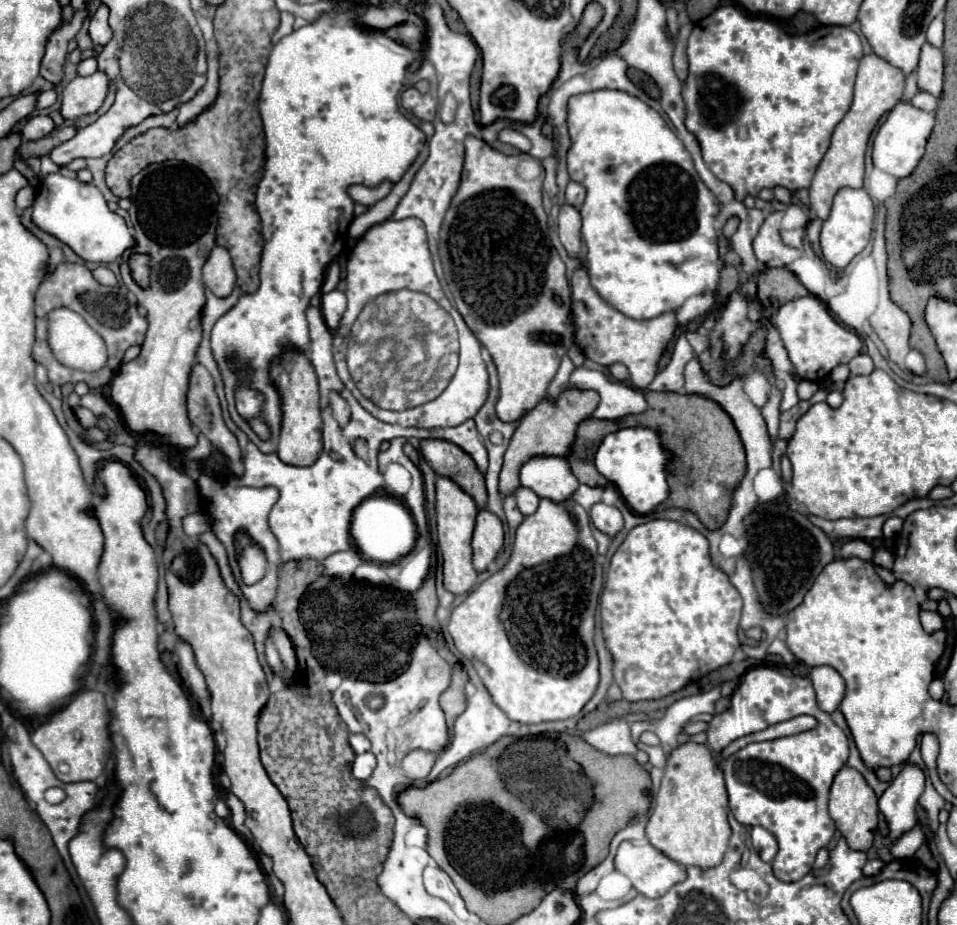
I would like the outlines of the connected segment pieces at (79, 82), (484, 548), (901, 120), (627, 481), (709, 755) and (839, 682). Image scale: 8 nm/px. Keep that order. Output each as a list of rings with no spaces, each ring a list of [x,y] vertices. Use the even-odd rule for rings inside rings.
[[[96,71],[88,77],[74,77],[62,91],[62,117],[78,119],[80,115],[96,113],[108,93],[108,75]]]
[[[482,509],[476,517],[476,527],[474,527],[474,537],[472,537],[474,569],[484,571],[494,561],[502,543],[504,543],[502,521],[488,509]]]
[[[900,101],[888,113],[886,121],[880,125],[880,129],[874,137],[874,145],[872,145],[874,165],[890,175],[900,177],[900,179],[908,177],[914,171],[914,167],[918,165],[920,157],[924,155],[924,147],[926,147],[932,127],[934,127],[934,113],[926,113],[922,109],[916,109],[908,101]]]
[[[618,429],[604,437],[594,457],[598,471],[622,493],[628,505],[640,515],[652,511],[668,497],[664,467],[668,461],[670,453],[662,447],[656,431],[652,429]]]
[[[688,741],[670,753],[664,769],[666,773],[656,797],[656,809],[646,825],[650,843],[666,857],[686,867],[716,867],[722,861],[732,831],[728,823],[728,793],[720,759],[708,745]]]
[[[828,665],[814,667],[810,671],[810,681],[814,685],[820,709],[824,709],[826,713],[836,711],[844,697],[844,691],[846,691],[844,679],[840,677],[840,673]]]

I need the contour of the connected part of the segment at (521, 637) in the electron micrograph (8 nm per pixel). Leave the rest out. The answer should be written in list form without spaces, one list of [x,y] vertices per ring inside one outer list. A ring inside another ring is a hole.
[[[542,499],[538,511],[528,515],[520,523],[510,561],[498,573],[478,585],[452,611],[448,631],[454,639],[456,649],[474,663],[494,703],[512,721],[542,723],[570,719],[576,717],[588,703],[588,699],[594,695],[598,685],[598,655],[594,651],[594,613],[598,607],[602,583],[602,559],[598,555],[596,541],[590,529],[590,517],[584,507],[578,505],[574,499],[566,499],[560,503]]]

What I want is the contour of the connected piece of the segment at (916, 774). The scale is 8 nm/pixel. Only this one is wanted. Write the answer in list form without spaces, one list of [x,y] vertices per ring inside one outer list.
[[[904,763],[900,775],[890,783],[890,787],[878,801],[878,809],[880,813],[884,813],[890,827],[890,835],[882,837],[882,847],[878,849],[878,857],[884,863],[892,861],[890,843],[900,837],[900,833],[912,829],[918,823],[914,807],[924,791],[924,781],[924,771],[918,765]]]

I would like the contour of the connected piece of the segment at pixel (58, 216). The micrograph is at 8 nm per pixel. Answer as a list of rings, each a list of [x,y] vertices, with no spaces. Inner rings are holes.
[[[52,173],[46,177],[46,181],[42,181],[32,205],[32,219],[40,229],[70,245],[84,261],[112,263],[118,261],[126,249],[136,245],[126,227],[126,221],[108,209],[106,199],[94,185],[64,177],[60,173]]]

